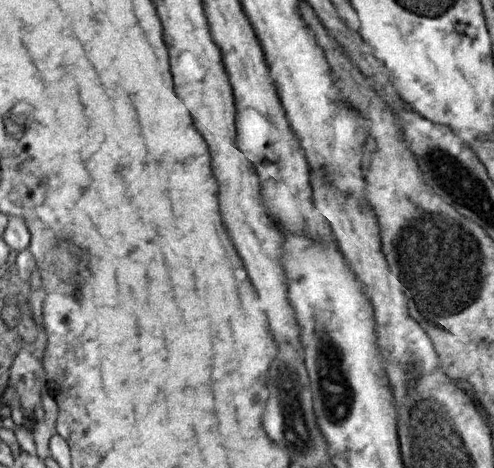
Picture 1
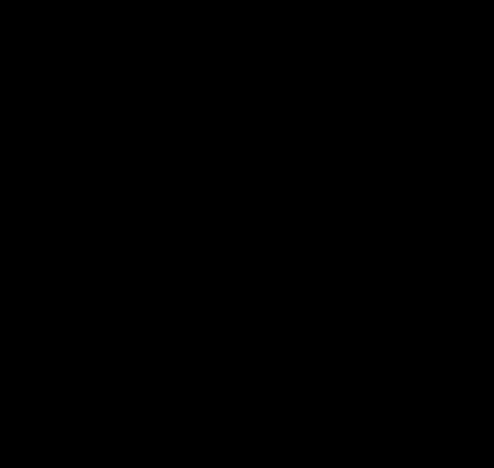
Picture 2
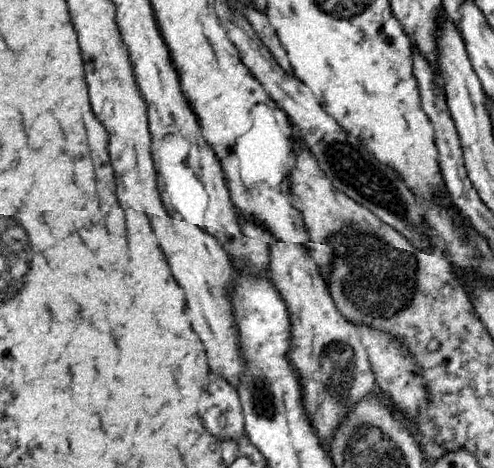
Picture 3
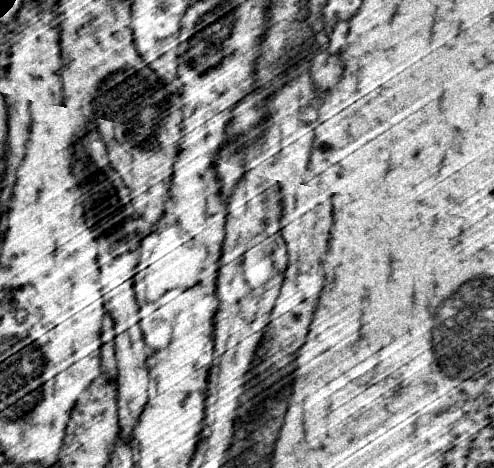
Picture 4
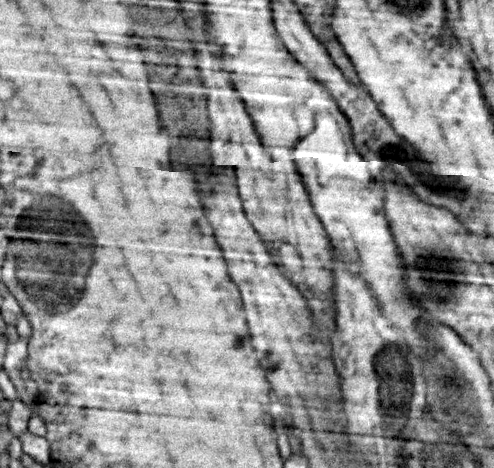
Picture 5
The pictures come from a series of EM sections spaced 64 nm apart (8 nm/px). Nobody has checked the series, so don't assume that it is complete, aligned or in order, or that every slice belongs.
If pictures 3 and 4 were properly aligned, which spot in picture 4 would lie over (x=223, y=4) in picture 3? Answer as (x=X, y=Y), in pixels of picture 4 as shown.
(x=129, y=411)

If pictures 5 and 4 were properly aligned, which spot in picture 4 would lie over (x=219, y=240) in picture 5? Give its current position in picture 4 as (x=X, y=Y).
(x=322, y=254)

